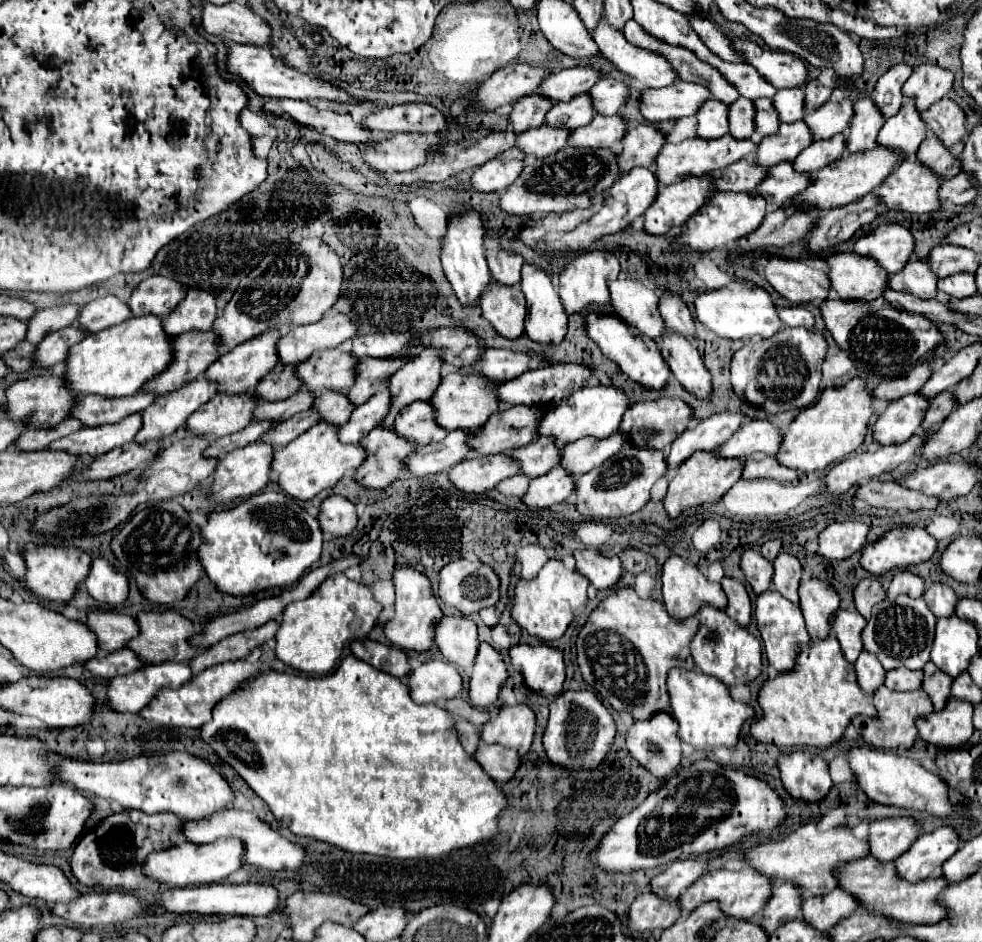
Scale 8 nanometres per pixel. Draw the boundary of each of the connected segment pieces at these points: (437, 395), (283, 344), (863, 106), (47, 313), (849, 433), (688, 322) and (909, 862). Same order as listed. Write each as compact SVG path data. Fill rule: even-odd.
M445 363L441 369L440 385L436 387L436 391L430 397L430 403L436 411L436 423L446 429L446 431L454 431L454 429L478 429L484 425L484 421L498 411L496 405L496 385L490 385L484 377L480 375L464 375L460 370L452 365Z
M330 313L316 323L298 325L286 331L276 343L282 365L298 365L316 349L332 349L358 335L358 327L342 313Z
M870 97L854 99L854 117L850 133L846 135L846 149L850 153L860 153L876 147L876 133L884 125L880 109Z
M60 305L60 307L36 311L28 321L26 339L32 345L38 345L48 333L54 333L58 329L64 329L64 327L76 323L78 311L80 311L80 307L76 307L76 305Z
M854 377L838 389L826 389L816 403L802 409L798 417L788 425L784 431L784 441L776 453L776 461L788 469L804 473L822 471L858 449L866 437L868 419L872 413L872 395L866 389L864 379Z
M668 295L660 299L660 313L666 321L666 329L672 333L678 333L686 339L694 339L696 337L696 325L694 319L686 307L686 303L682 301L680 295Z
M936 827L930 833L922 833L912 847L894 859L898 877L908 883L918 883L928 877L938 877L942 863L958 851L958 835L952 827Z

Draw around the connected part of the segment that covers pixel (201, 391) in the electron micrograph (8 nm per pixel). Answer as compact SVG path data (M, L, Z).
M198 377L182 389L154 399L154 403L142 411L142 429L136 433L134 441L140 445L148 441L162 441L180 429L184 421L214 395L216 383L206 377Z

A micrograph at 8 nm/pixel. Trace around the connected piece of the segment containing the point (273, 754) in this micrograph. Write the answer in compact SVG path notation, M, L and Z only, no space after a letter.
M354 655L344 657L344 661L334 673L326 677L318 677L318 679L298 677L298 675L288 675L288 673L262 673L248 685L242 685L236 693L222 699L214 707L212 715L214 715L212 721L202 727L202 739L220 755L220 759L224 759L224 763L232 765L242 775L242 779L254 789L258 797L262 797L268 803L274 817L286 823L294 835L312 837L312 839L330 843L350 853L370 853L370 855L380 855L380 857L390 857L390 859L400 859L400 861L424 859L424 857L438 859L438 857L448 855L454 849L474 847L476 843L484 843L492 839L498 833L496 819L508 807L500 785L482 771L476 759L464 753L464 747L460 745L456 737L456 721L446 709L438 705L416 705L408 693L406 681L396 679L388 673L376 671L372 669L372 665L360 661Z

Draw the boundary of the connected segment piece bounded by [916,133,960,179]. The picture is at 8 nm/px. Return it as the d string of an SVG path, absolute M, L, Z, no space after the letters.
M928 133L922 141L916 159L922 165L928 165L928 169L932 169L932 173L936 173L940 179L952 179L956 173L960 173L958 159L936 137L932 137L932 133Z

